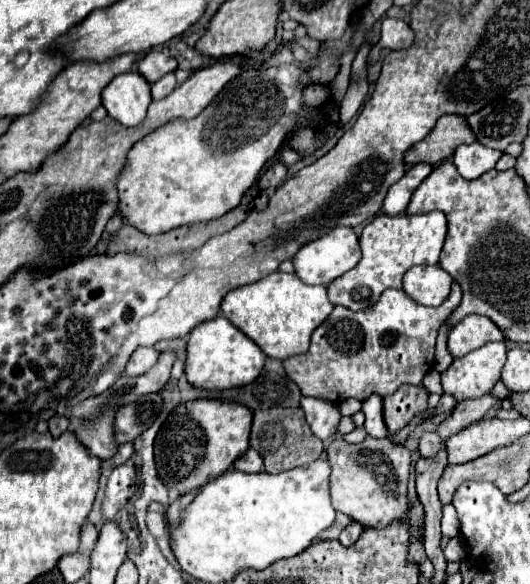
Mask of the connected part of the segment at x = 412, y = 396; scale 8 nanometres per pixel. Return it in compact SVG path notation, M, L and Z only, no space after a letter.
M402 385L396 393L384 397L384 421L390 433L400 431L416 413L428 405L428 391L424 387Z

